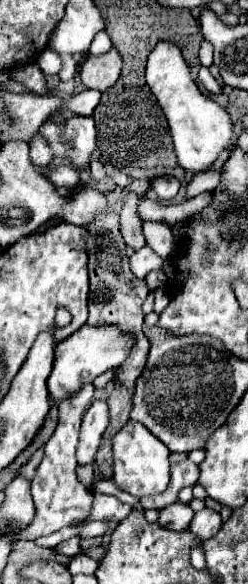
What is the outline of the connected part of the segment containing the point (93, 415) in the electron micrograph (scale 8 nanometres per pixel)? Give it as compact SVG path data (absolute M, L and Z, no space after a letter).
M94 400L82 418L80 444L78 444L78 464L92 464L96 450L100 446L102 434L110 424L110 410L104 400Z

